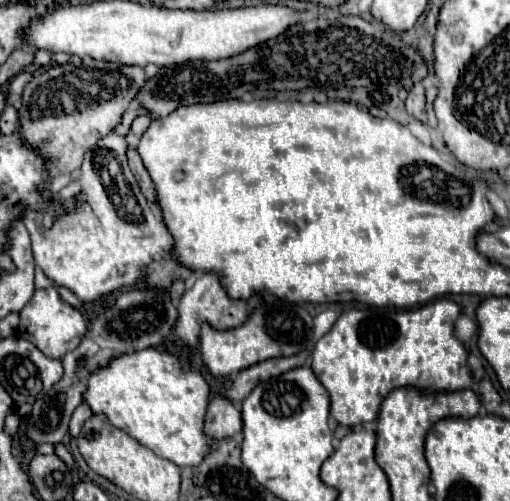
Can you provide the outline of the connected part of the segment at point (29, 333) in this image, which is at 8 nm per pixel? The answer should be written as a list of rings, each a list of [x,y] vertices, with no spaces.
[[[55,288],[35,290],[33,298],[19,314],[21,314],[21,322],[19,322],[17,334],[29,340],[31,344],[35,344],[45,356],[51,356],[51,358],[63,358],[67,352],[75,350],[87,332],[85,316],[71,304],[65,304]]]

